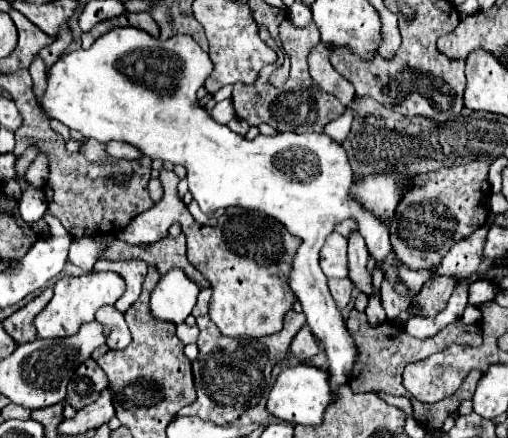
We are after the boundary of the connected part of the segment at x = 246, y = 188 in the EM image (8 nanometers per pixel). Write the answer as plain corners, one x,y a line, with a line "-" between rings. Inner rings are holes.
121,27
101,35
89,49
69,51
61,55
61,59
57,59
53,67
47,67
47,89
43,97
37,99
37,105
43,109
47,119
57,119
69,129
81,131
81,135
87,139
93,137
101,143
125,141
141,149
143,155
151,159
181,163
187,169
189,191
205,215
213,217
213,213
221,207
257,209
281,221
291,235
301,237
303,243
293,259
289,287
303,307
307,325
311,327
313,335
327,353
329,383
333,391
337,391
341,385
349,383
353,375
357,351
343,323
341,311
337,309
327,289
327,277
319,267
319,249
325,243
325,237
333,231
337,221
355,217
359,223
359,231
369,247
371,259
381,265
385,277
389,277
395,283
395,289
401,295
405,295
407,287
401,285
395,277
395,267
393,267
395,253
389,243
389,229
383,223
379,223
373,215
369,215
357,201
347,201
349,185
353,181
353,171
349,167
345,149
325,133
301,133
301,135
277,133
273,137
257,135
253,141
247,141
245,137
233,133
227,125
219,125
197,103
197,89
203,87
211,71
213,71
213,63
209,55
189,35
175,35
163,43
141,29

